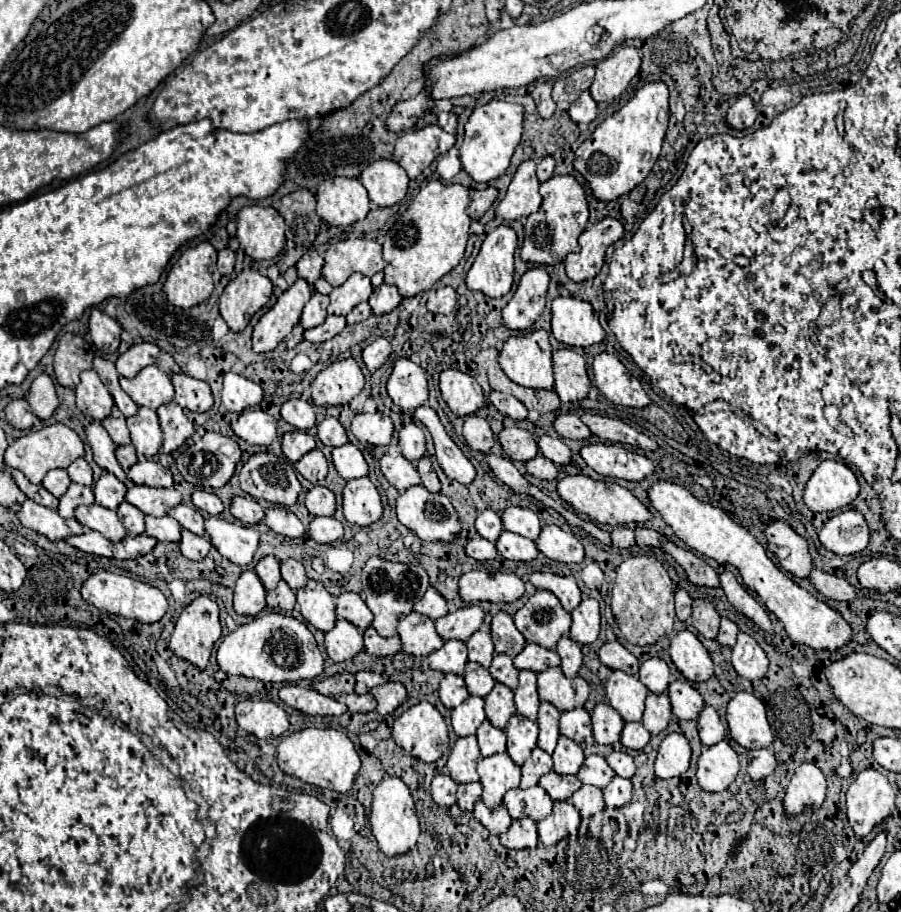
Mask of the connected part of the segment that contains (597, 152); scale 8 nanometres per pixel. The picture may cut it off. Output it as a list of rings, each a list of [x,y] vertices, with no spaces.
[[[663,81],[645,83],[633,99],[597,125],[589,139],[575,151],[573,167],[589,181],[599,201],[613,201],[639,185],[653,169],[667,133],[669,89]]]

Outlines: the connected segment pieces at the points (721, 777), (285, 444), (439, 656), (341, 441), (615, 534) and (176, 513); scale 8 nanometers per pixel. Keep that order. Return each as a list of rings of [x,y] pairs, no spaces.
[[[727,741],[703,747],[699,757],[697,781],[705,791],[723,791],[739,773],[739,759]]]
[[[291,431],[291,433],[285,433],[283,439],[281,439],[281,449],[283,449],[285,457],[291,463],[295,463],[305,453],[309,453],[311,449],[315,449],[315,437],[309,435],[307,431]]]
[[[449,639],[445,645],[429,655],[429,665],[437,671],[443,673],[465,673],[465,663],[467,663],[467,645],[465,641]]]
[[[325,417],[319,425],[317,425],[317,437],[323,441],[323,445],[327,447],[339,447],[347,443],[347,435],[343,425],[335,419],[335,417]]]
[[[615,527],[611,531],[611,541],[613,541],[613,547],[617,547],[617,549],[633,547],[635,545],[633,529],[629,529],[629,527]]]
[[[179,503],[177,507],[173,507],[173,511],[169,511],[169,515],[173,519],[177,519],[183,529],[189,529],[195,535],[203,535],[205,533],[205,529],[203,529],[203,515],[195,507]]]

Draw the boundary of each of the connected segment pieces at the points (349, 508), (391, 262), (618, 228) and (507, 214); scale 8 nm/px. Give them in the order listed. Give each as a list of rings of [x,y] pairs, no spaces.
[[[369,477],[351,479],[343,489],[343,513],[353,525],[367,527],[383,515],[381,497]]]
[[[439,179],[429,181],[417,197],[411,201],[401,219],[385,235],[383,243],[383,259],[385,259],[385,283],[393,283],[399,287],[403,297],[417,295],[421,291],[431,289],[443,275],[447,275],[465,253],[465,245],[469,239],[471,217],[467,215],[469,205],[469,189],[451,183],[445,185]]]
[[[605,217],[603,221],[595,223],[591,229],[583,231],[579,237],[579,251],[569,253],[565,257],[565,269],[569,279],[577,283],[593,279],[605,263],[607,247],[619,241],[623,233],[625,233],[623,223],[611,217]]]
[[[533,159],[523,161],[513,175],[513,181],[507,189],[507,195],[499,201],[495,215],[503,219],[521,219],[535,213],[541,207],[539,179],[535,175],[537,163]]]

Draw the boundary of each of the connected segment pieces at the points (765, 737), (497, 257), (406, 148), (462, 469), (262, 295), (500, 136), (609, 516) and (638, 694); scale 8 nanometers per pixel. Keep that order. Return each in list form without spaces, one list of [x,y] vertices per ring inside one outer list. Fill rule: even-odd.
[[[739,691],[727,705],[727,723],[731,737],[745,749],[769,747],[773,731],[767,723],[765,705],[749,691]]]
[[[501,225],[491,231],[467,273],[467,287],[487,297],[503,297],[513,285],[513,255],[517,249],[517,233]]]
[[[439,125],[409,129],[397,139],[393,161],[397,161],[407,171],[409,179],[415,179],[425,167],[433,163],[437,155],[447,153],[453,145],[455,135],[443,131]]]
[[[425,405],[425,407],[419,407],[413,413],[413,417],[419,419],[429,429],[433,443],[435,443],[435,457],[437,457],[443,473],[453,481],[469,485],[475,479],[475,467],[463,455],[463,451],[453,443],[453,439],[447,435],[437,413],[429,405]]]
[[[243,269],[235,279],[229,281],[221,299],[219,311],[231,331],[243,331],[251,317],[269,303],[273,295],[273,283],[257,269]]]
[[[489,101],[487,105],[475,107],[467,125],[465,125],[465,141],[461,145],[461,163],[463,169],[479,183],[489,183],[503,175],[509,167],[511,155],[521,141],[523,133],[523,107],[509,101]],[[477,133],[477,137],[473,137]]]
[[[567,475],[559,479],[557,483],[559,497],[569,503],[577,513],[589,515],[593,521],[603,525],[629,525],[629,523],[645,523],[651,513],[649,509],[625,487],[619,483],[607,483],[607,481],[595,481],[587,475]]]
[[[615,669],[605,683],[605,693],[609,705],[619,711],[623,721],[641,721],[647,687],[637,675]]]

